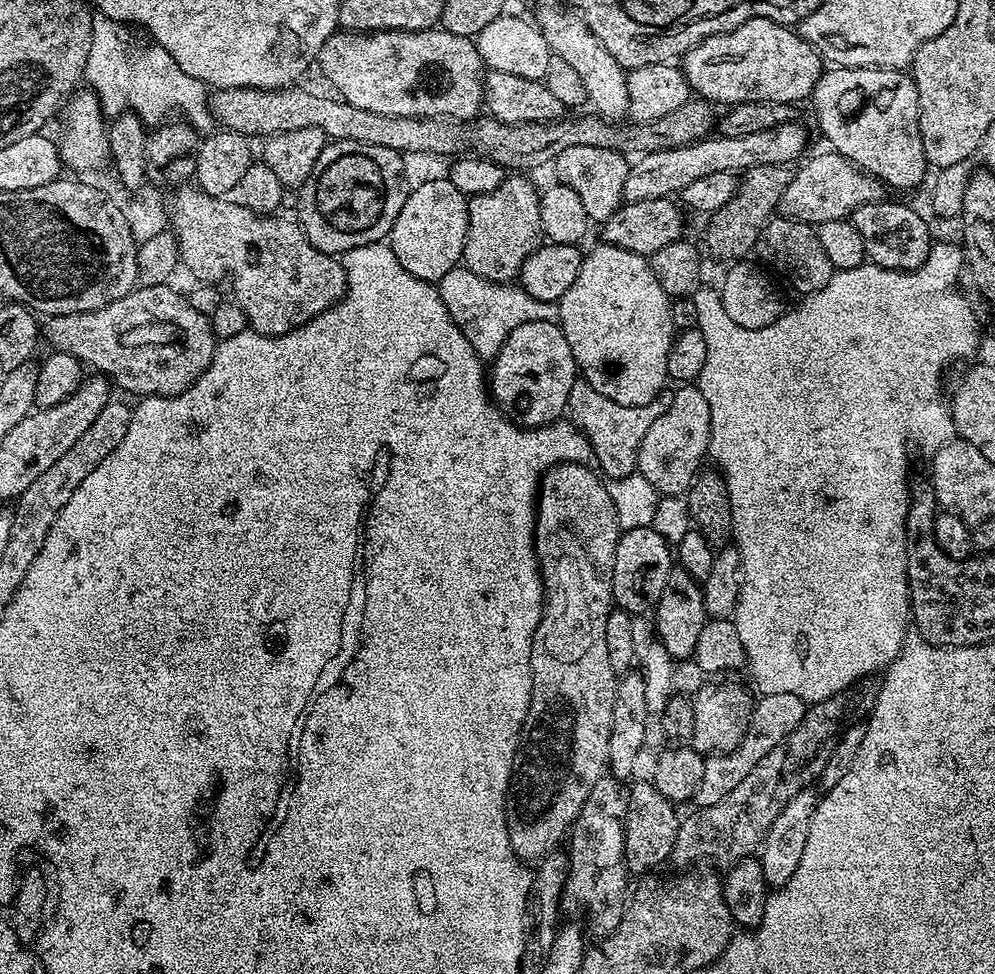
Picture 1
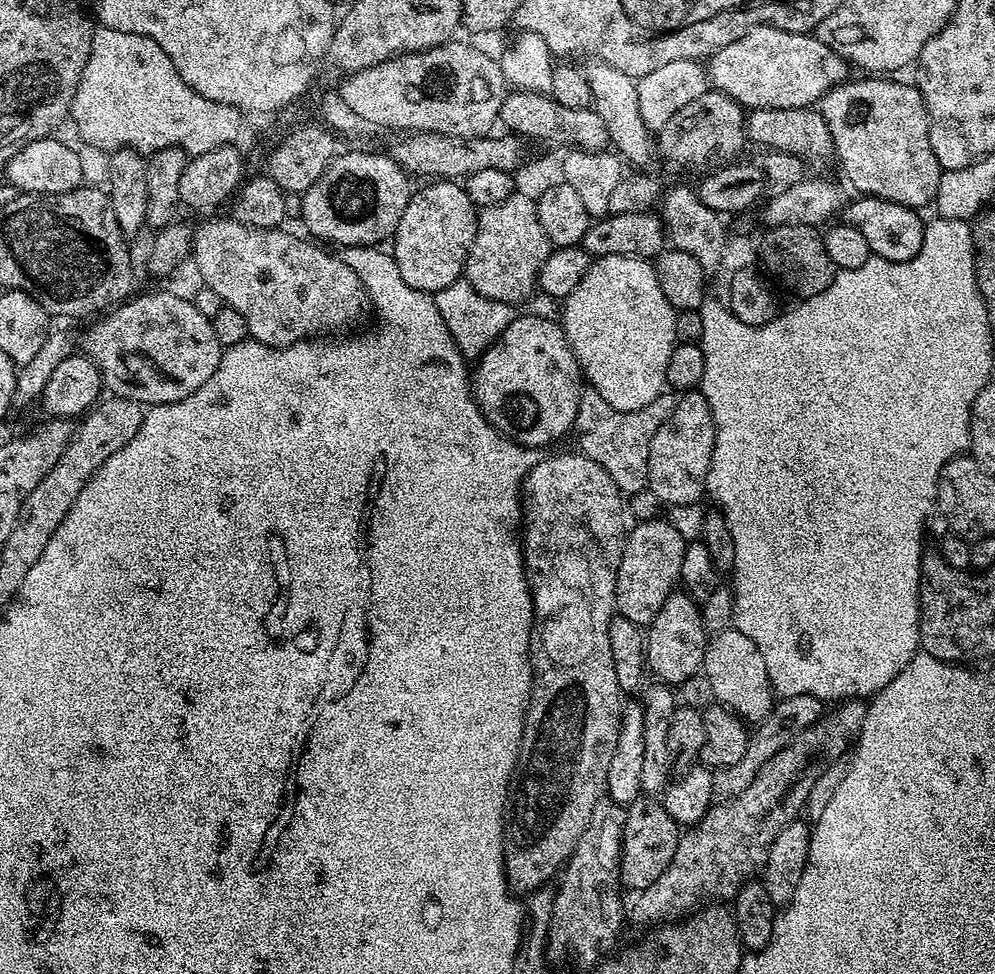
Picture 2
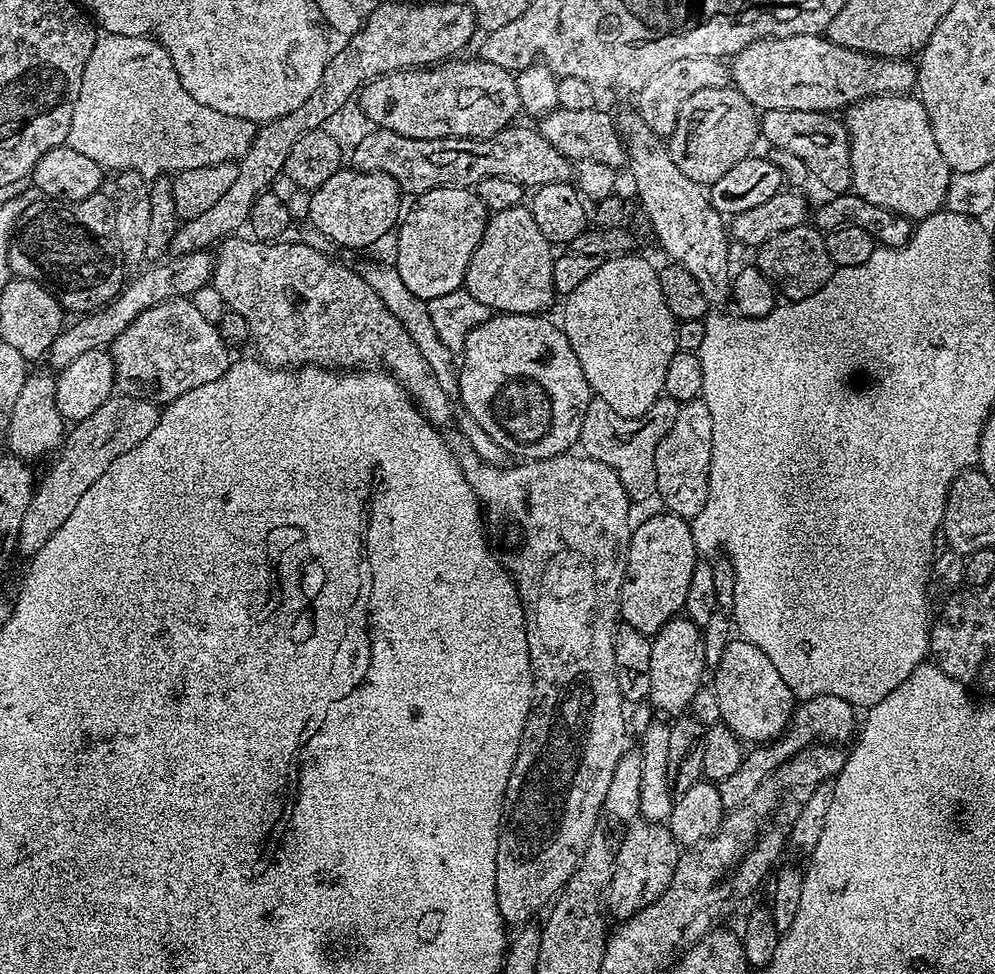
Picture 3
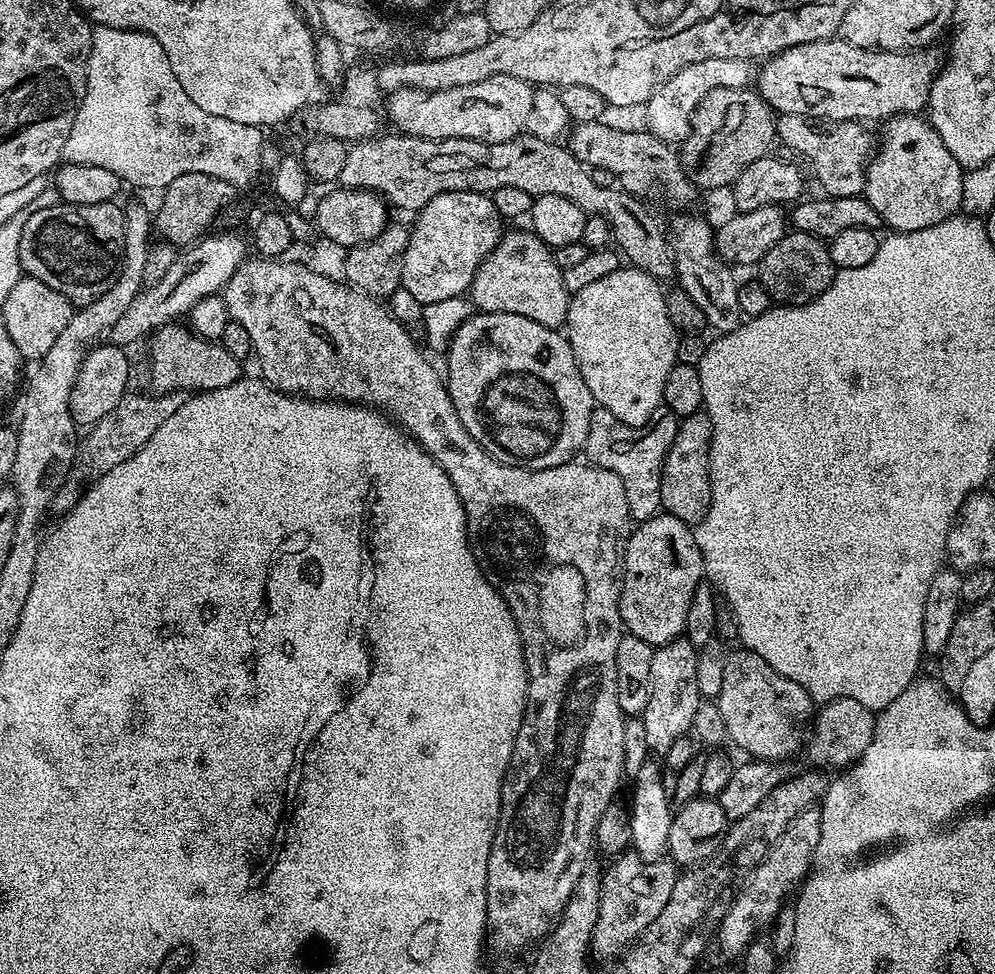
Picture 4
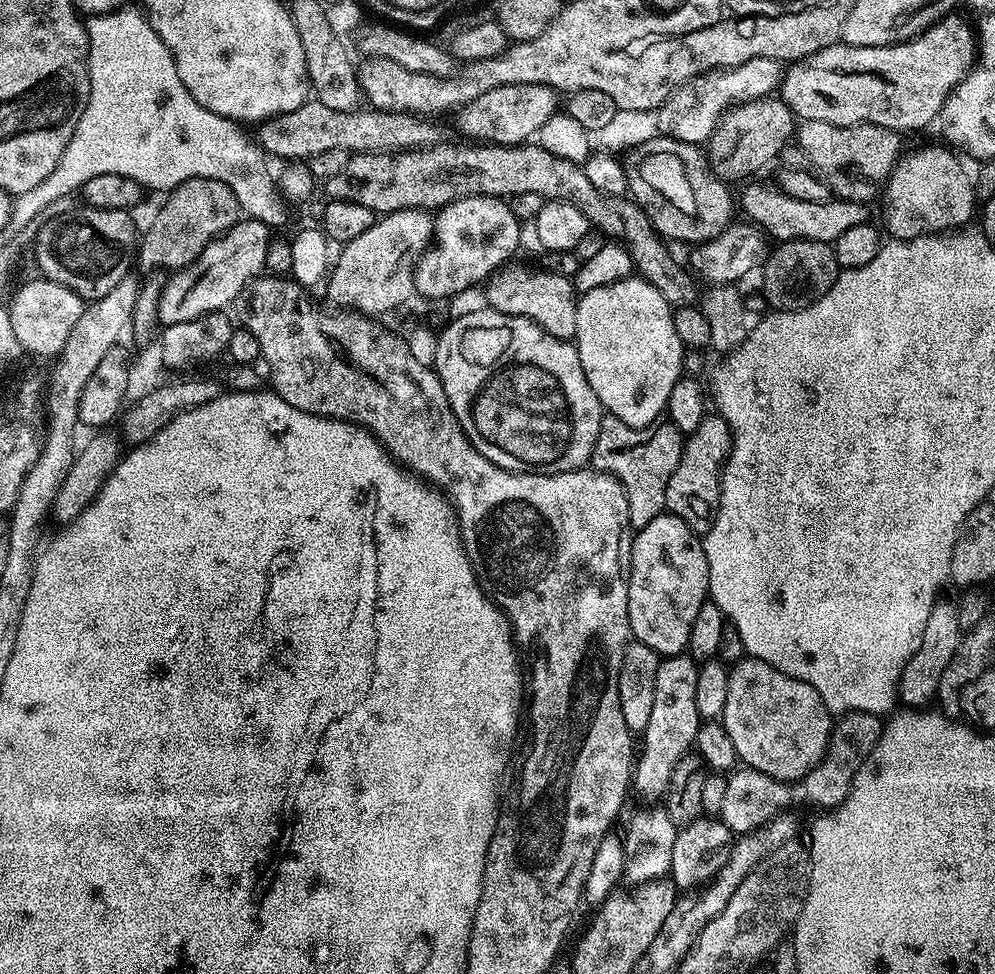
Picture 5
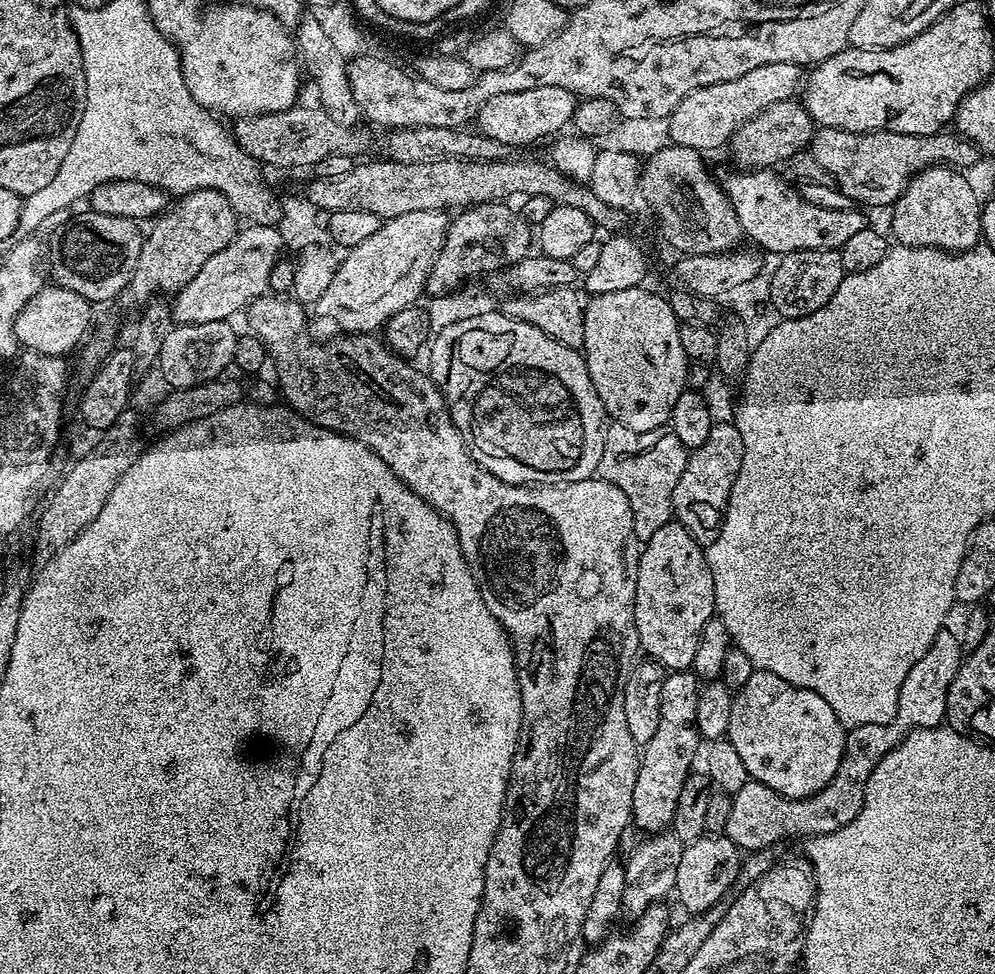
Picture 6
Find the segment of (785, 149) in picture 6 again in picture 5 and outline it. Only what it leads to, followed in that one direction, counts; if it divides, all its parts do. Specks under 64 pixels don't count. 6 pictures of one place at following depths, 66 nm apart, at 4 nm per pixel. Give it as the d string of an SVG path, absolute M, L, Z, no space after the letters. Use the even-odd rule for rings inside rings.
M779 98L748 100L745 104L733 103L720 117L706 145L706 157L712 174L719 180L744 180L764 168L794 136L794 117Z

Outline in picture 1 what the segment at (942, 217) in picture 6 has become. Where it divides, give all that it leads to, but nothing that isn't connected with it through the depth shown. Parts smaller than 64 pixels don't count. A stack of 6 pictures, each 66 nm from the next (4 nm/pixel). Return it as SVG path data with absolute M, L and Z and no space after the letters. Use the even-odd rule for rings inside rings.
M829 67L821 71L818 82L814 86L810 97L810 105L816 111L816 120L820 123L820 132L829 140L831 151L844 156L851 164L856 164L863 172L870 173L885 185L893 184L896 188L916 188L924 180L924 171L929 171L930 165L926 154L922 150L922 134L920 133L920 107L918 106L918 90L907 71L898 68L837 68Z

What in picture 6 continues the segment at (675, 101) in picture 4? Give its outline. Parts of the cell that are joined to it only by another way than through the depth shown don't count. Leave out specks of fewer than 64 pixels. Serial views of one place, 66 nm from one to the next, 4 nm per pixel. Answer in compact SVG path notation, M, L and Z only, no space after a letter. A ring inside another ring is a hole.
M774 62L758 66L758 70L742 74L742 78L702 86L686 94L686 98L678 102L672 115L667 117L668 136L672 139L669 141L677 148L693 148L698 153L708 154L711 148L718 148L723 143L725 145L732 133L750 118L754 118L771 104L789 99L795 88L797 91L801 80L801 65Z

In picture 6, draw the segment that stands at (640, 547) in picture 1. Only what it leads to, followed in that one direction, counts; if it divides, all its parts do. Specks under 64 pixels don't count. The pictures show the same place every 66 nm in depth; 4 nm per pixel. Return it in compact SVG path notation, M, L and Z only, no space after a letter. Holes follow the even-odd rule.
M670 522L662 526L662 530L654 530L654 534L648 540L643 541L640 548L640 562L636 566L636 593L634 594L634 622L636 623L636 640L638 644L644 647L643 655L651 658L660 664L665 670L688 670L691 669L694 662L694 654L698 650L698 638L702 632L702 626L708 620L713 619L716 611L714 602L714 578L710 566L707 565L705 549L697 542L682 525Z

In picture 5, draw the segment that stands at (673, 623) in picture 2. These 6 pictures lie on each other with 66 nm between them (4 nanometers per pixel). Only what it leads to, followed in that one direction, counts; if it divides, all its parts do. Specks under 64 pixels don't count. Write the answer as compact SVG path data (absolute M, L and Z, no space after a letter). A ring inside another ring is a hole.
M687 654L679 656L665 656L658 666L658 678L654 682L654 706L650 709L650 722L646 722L646 730L642 733L644 749L639 749L638 759L634 764L634 788L644 796L663 797L672 781L676 763L687 752L693 751L696 735L701 726L698 706L694 706L694 686L698 686L697 661Z

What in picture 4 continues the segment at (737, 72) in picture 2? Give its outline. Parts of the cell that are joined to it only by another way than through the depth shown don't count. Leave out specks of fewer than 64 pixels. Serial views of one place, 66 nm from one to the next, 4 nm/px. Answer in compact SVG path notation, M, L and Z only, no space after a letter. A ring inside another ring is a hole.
M839 38L819 40L818 42L806 42L802 46L787 48L786 50L779 52L777 56L765 59L763 61L764 69L762 69L761 72L759 69L758 75L754 80L754 84L760 93L760 97L763 98L770 107L772 107L773 113L776 114L802 114L803 116L818 118L819 120L854 120L857 122L880 120L879 122L884 122L887 121L889 116L906 116L909 114L920 114L925 111L928 102L928 95L930 94L930 86L934 82L937 72L939 72L942 67L941 57L938 58L934 53L928 51L932 50L913 50L911 52L875 52L869 48L850 46L850 42L846 42Z

